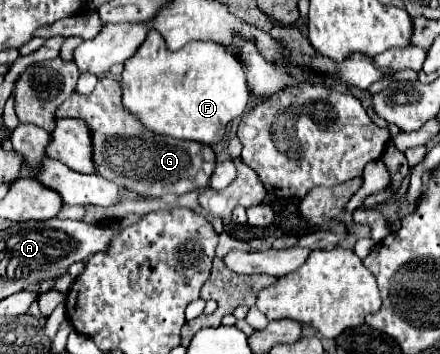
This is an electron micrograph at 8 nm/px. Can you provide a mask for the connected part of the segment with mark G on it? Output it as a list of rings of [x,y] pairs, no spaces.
[[[113,77],[99,79],[97,87],[89,95],[81,95],[77,91],[71,93],[61,109],[55,111],[55,117],[83,119],[91,131],[93,163],[97,173],[121,189],[137,191],[141,197],[155,199],[165,195],[185,195],[205,187],[215,169],[215,153],[209,145],[189,141],[187,149],[187,141],[143,129],[139,121],[123,109],[121,87]]]

